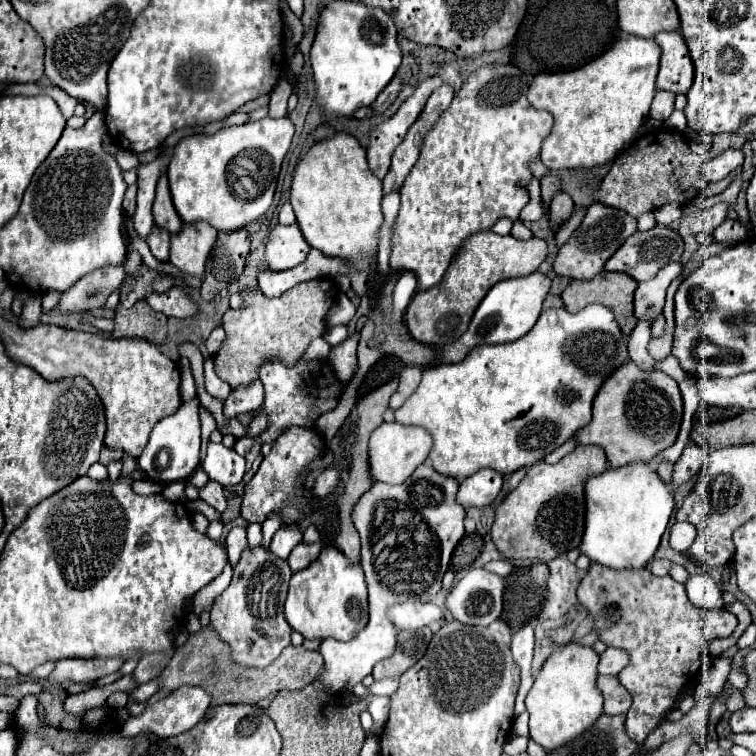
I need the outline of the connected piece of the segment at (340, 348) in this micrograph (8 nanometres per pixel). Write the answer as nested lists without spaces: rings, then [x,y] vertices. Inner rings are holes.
[[[355,331],[343,343],[333,347],[329,353],[329,361],[341,381],[349,381],[353,377],[357,365],[357,343],[359,343],[359,331]]]

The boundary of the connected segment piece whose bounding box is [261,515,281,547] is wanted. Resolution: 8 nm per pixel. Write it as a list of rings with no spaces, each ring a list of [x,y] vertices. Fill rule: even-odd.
[[[269,515],[269,519],[265,519],[263,523],[263,547],[269,547],[273,533],[281,527],[281,519],[277,519],[277,515]]]

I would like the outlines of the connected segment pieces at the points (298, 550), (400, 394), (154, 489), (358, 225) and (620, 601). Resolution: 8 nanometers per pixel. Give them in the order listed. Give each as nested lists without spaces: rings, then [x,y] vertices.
[[[299,543],[293,551],[291,551],[291,555],[287,557],[287,563],[289,563],[289,567],[291,567],[291,571],[295,573],[295,571],[301,571],[301,569],[305,569],[309,563],[313,563],[317,557],[319,557],[319,551],[321,551],[321,543]]]
[[[409,367],[409,369],[405,369],[405,371],[401,373],[401,377],[399,377],[399,387],[397,387],[397,391],[395,391],[395,393],[391,395],[391,399],[389,399],[389,407],[391,407],[391,409],[401,407],[403,401],[417,389],[419,381],[421,381],[421,369],[419,369],[419,367]]]
[[[135,481],[133,483],[133,489],[137,491],[137,493],[141,493],[141,495],[149,495],[149,493],[161,493],[163,489],[165,489],[165,485],[163,483],[155,483],[155,481]]]
[[[335,133],[329,139],[313,143],[297,163],[293,171],[289,203],[293,205],[297,223],[311,247],[319,249],[329,257],[343,257],[355,269],[367,269],[369,273],[373,273],[377,257],[377,233],[383,223],[381,197],[383,197],[381,181],[371,173],[367,165],[367,151],[359,145],[359,141],[353,135]]]
[[[591,563],[585,577],[581,579],[577,597],[581,605],[589,609],[589,615],[593,617],[593,627],[601,631],[601,641],[605,641],[609,647],[625,649],[631,655],[631,663],[619,673],[619,681],[633,697],[625,729],[635,743],[643,743],[647,735],[665,719],[663,713],[675,707],[679,691],[689,679],[689,675],[697,675],[701,671],[701,655],[707,645],[715,637],[729,637],[729,631],[735,631],[737,627],[737,617],[727,609],[709,611],[695,607],[685,593],[685,585],[673,581],[671,577],[655,577],[649,569],[613,571],[611,567]]]

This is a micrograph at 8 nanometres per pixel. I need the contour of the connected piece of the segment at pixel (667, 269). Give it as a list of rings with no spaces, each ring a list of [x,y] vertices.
[[[667,263],[653,279],[639,283],[635,291],[635,315],[637,319],[649,319],[653,321],[661,311],[665,303],[665,291],[669,283],[681,273],[681,263]]]

